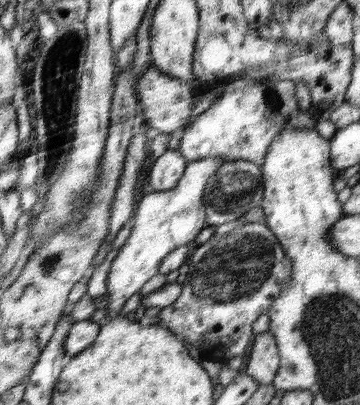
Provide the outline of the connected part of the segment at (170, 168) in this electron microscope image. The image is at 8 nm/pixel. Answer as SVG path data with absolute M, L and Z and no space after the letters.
M177 149L167 150L159 156L150 164L148 170L148 186L151 186L151 192L163 192L174 188L180 181L179 178L182 178L188 164Z

